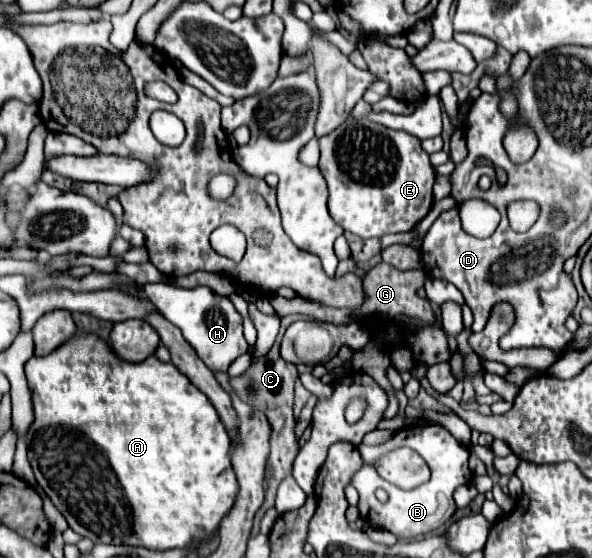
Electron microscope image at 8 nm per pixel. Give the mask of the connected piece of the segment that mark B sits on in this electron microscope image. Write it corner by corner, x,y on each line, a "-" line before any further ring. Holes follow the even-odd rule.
407,425
381,445
373,445
373,447
359,445
359,453
365,459
365,465
351,479
351,485
359,491
359,505
357,505
359,517
365,519
371,527
379,527
379,529
393,533
397,539
413,539
417,535
431,533
431,531
439,529
441,525
445,525
453,517
453,513
457,511
455,501
453,501
455,489
459,485
469,483
469,479
471,479
471,471
467,465
469,463
469,449
463,447
441,425
-
397,447
411,447
427,461
427,465
431,467
429,483
405,491
405,489
399,489
391,483
387,483
385,479
381,479
377,475
377,471
373,469
373,461
377,457
381,457
383,453
397,449
-
375,489
385,489
389,493
389,501
379,503
375,499

